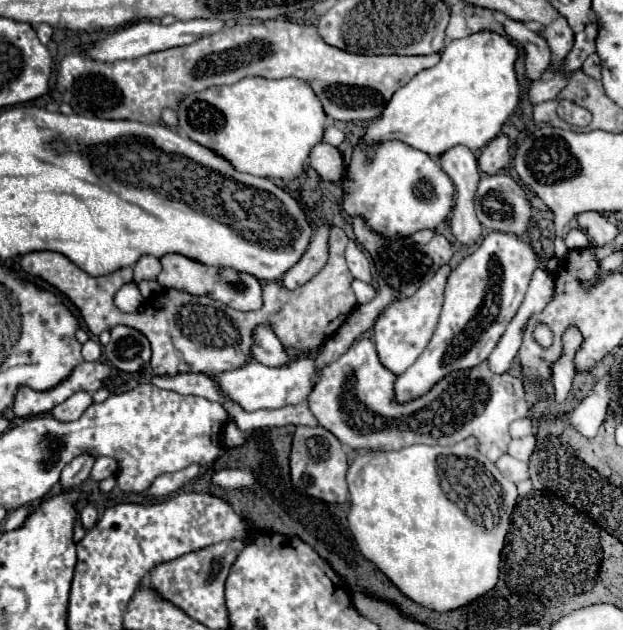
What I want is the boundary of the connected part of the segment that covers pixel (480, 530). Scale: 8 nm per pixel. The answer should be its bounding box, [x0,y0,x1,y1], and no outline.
[347,437,517,611]

